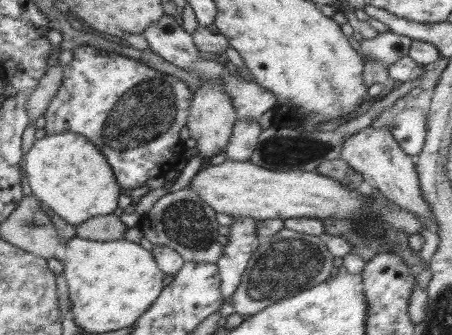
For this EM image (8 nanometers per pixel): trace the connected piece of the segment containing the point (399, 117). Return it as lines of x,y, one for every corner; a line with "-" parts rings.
401,110
386,128
407,155
415,157
423,149
427,126
426,115
421,110

